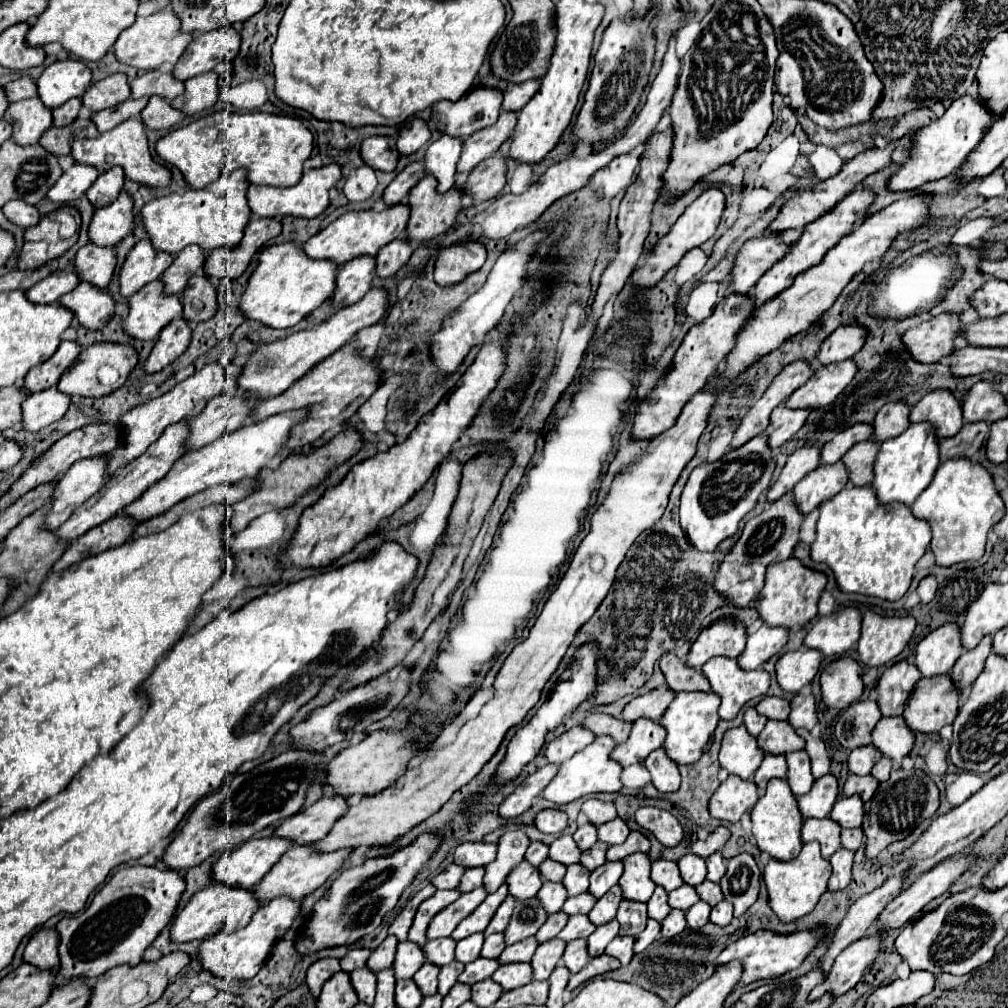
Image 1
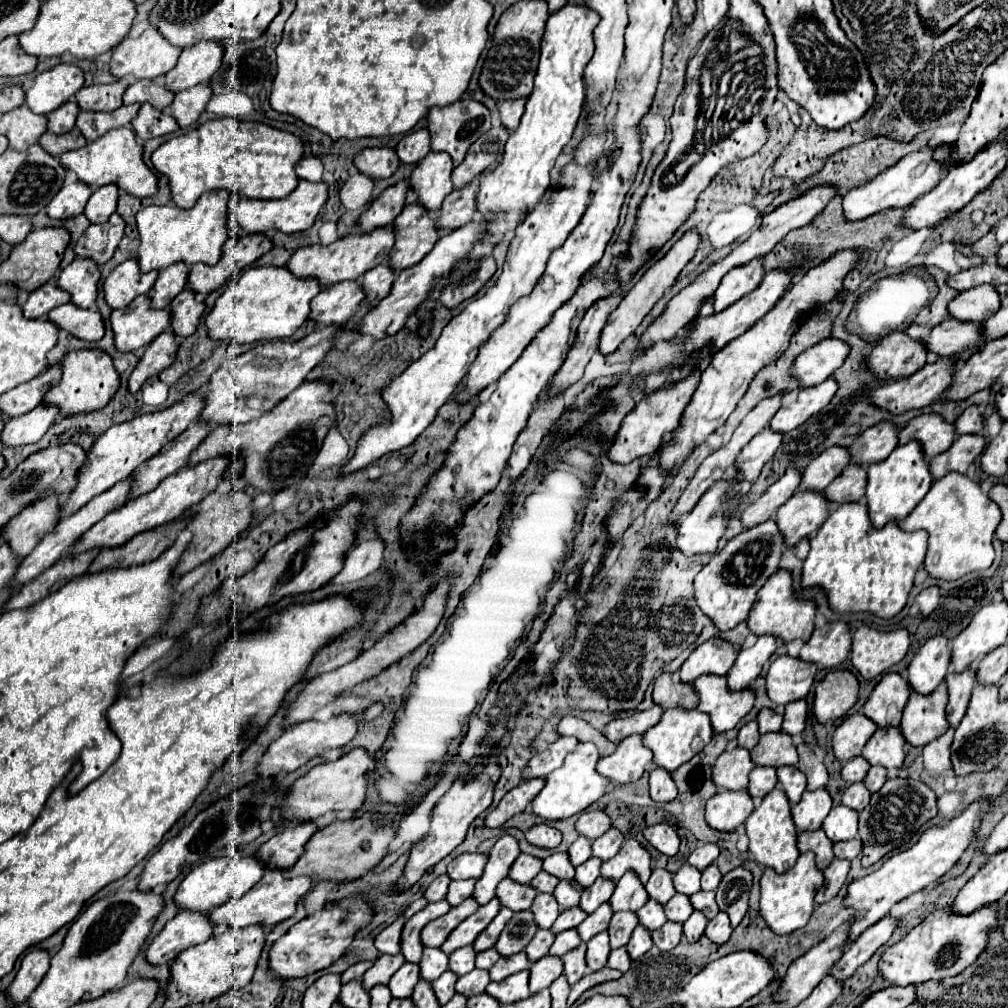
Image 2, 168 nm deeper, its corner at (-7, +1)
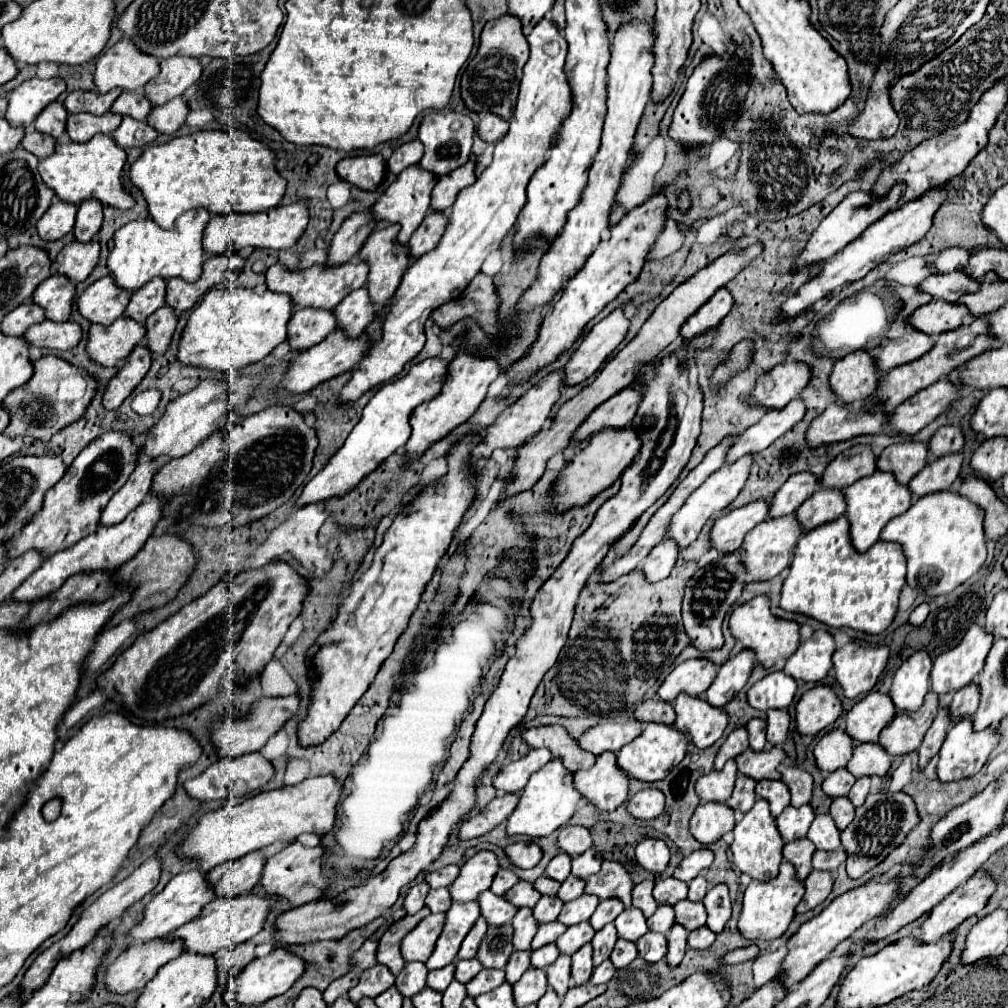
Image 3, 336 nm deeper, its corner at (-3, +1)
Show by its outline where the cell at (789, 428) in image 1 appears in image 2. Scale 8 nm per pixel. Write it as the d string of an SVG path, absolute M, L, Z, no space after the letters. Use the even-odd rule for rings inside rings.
M762 429L738 455L738 459L734 461L734 467L738 467L740 471L740 481L752 483L756 481L756 477L760 475L760 469L766 465L766 461L772 459L772 455L776 453L776 449L780 447L782 441L782 433L770 433L770 429Z

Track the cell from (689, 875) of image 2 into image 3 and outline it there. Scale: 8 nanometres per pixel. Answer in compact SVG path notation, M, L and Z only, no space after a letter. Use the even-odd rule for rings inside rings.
M674 877L658 879L654 885L654 891L652 891L658 905L674 905L674 903L686 899L686 893L688 893L688 883L678 881Z

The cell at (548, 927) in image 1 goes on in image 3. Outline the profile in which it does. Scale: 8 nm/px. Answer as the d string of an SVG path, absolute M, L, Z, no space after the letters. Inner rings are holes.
M514 951L512 953L512 957L508 959L508 965L506 965L506 983L510 983L510 985L514 985L522 975L524 975L524 971L530 967L530 963L528 963L528 959L530 959L530 951Z

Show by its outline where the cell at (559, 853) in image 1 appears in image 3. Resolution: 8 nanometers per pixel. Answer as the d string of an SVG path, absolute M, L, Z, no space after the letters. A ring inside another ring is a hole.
M538 877L536 881L534 881L534 889L540 893L540 895L548 895L548 897L552 897L552 895L556 895L556 891L560 889L560 883L558 881L552 881L552 879L548 879L548 877Z

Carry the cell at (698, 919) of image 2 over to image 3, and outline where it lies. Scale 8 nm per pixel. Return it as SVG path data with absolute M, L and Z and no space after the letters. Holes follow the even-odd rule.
M674 925L668 933L666 933L666 939L668 939L668 953L666 953L666 963L668 967L676 967L680 965L684 953L686 953L686 937L688 937L688 931L684 931L682 925Z

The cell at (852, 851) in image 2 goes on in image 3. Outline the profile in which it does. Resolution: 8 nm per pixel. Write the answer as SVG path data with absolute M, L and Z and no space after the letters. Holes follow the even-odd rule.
M816 851L812 857L812 869L818 871L836 871L840 863L846 861L846 851Z

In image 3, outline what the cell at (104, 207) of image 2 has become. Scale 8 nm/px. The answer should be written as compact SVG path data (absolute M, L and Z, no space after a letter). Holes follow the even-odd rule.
M84 201L84 205L78 207L76 225L74 225L74 237L80 243L88 243L94 239L94 235L102 227L102 205L98 201Z

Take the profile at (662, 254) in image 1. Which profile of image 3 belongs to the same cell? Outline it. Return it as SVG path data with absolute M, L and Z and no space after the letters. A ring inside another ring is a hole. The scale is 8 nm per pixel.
M616 309L596 323L564 365L564 387L584 383L618 347L628 325L630 319L624 315L624 309Z

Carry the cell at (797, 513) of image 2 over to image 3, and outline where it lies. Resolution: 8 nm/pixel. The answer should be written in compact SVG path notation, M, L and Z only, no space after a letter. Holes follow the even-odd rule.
M784 515L778 519L766 519L758 527L752 529L744 537L744 545L740 547L740 563L744 565L748 579L746 583L760 583L760 581L770 581L772 577L780 575L784 567L788 567L792 549L800 537L800 525L794 515Z

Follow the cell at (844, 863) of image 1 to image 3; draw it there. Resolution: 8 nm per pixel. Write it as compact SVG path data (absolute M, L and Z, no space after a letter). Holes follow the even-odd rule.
M812 871L806 879L804 879L804 899L800 901L800 905L796 907L796 913L806 913L810 909L814 909L816 905L820 905L832 891L832 877L828 871Z

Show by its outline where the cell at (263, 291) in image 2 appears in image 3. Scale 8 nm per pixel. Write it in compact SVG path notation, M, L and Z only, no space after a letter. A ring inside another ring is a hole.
M212 289L204 295L202 303L192 311L182 339L178 343L176 359L186 367L202 367L220 373L238 373L246 365L262 361L276 345L286 341L286 325L292 315L292 301L286 295L264 291L258 295L254 289Z

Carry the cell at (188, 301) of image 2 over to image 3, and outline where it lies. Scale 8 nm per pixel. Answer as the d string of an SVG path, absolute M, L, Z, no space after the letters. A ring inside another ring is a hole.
M166 305L160 307L158 311L154 311L148 319L146 319L146 347L150 349L152 357L162 355L168 349L168 343L172 339L172 333L176 329L176 315L174 311Z

